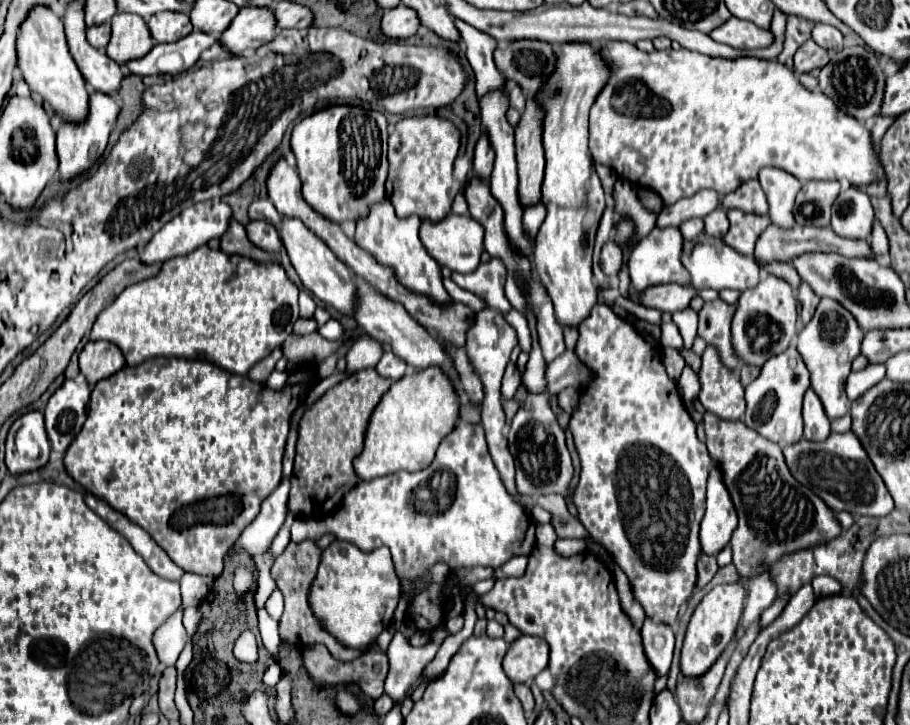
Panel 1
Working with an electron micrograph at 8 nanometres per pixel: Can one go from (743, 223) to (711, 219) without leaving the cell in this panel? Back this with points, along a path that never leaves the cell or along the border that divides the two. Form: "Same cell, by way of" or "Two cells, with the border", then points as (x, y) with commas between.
Two cells, with the border (721, 238), (729, 232), (730, 221), (727, 215), (727, 211)

